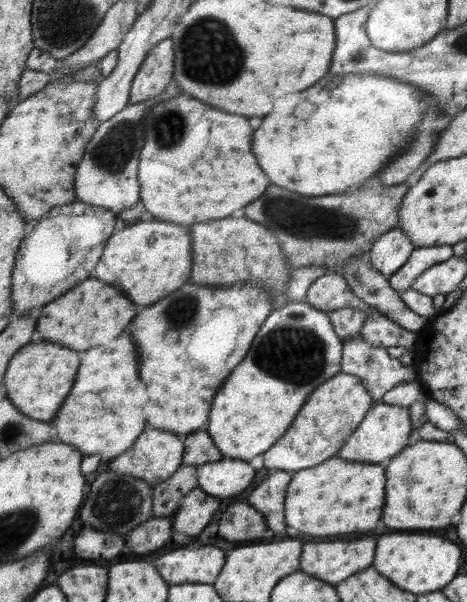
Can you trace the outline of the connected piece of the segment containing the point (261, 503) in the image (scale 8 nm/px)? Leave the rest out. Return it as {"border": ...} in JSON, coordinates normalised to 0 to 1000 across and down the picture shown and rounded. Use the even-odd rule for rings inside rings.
{"border":[[[593,782],[589,789],[576,789],[572,796],[552,806],[527,832],[550,849],[559,849],[585,882],[610,882],[615,865],[610,865],[610,826],[615,826],[615,809],[623,802],[623,789],[615,782]]]}

